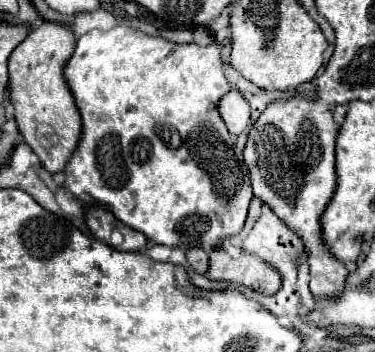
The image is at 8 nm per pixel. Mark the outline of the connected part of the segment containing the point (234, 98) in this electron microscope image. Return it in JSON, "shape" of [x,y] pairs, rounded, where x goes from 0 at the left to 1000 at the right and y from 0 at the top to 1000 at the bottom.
{"shape":[[[616,256],[605,273],[595,273],[584,290],[584,318],[611,364],[611,381],[621,386],[637,386],[659,358],[669,358],[669,307],[632,256]]]}

